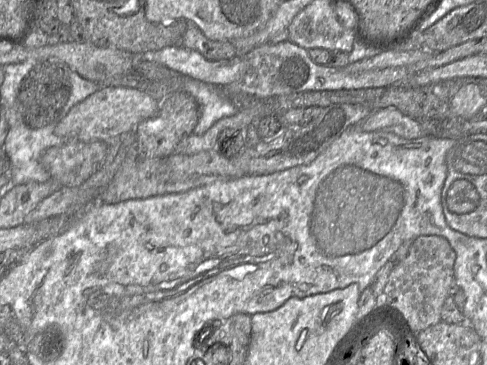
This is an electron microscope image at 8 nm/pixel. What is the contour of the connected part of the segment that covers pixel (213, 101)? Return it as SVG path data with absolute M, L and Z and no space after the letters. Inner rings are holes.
M183 76L179 90L191 95L199 107L199 120L193 130L194 135L202 135L220 119L234 116L240 112L222 93L221 87L205 84L193 77Z

